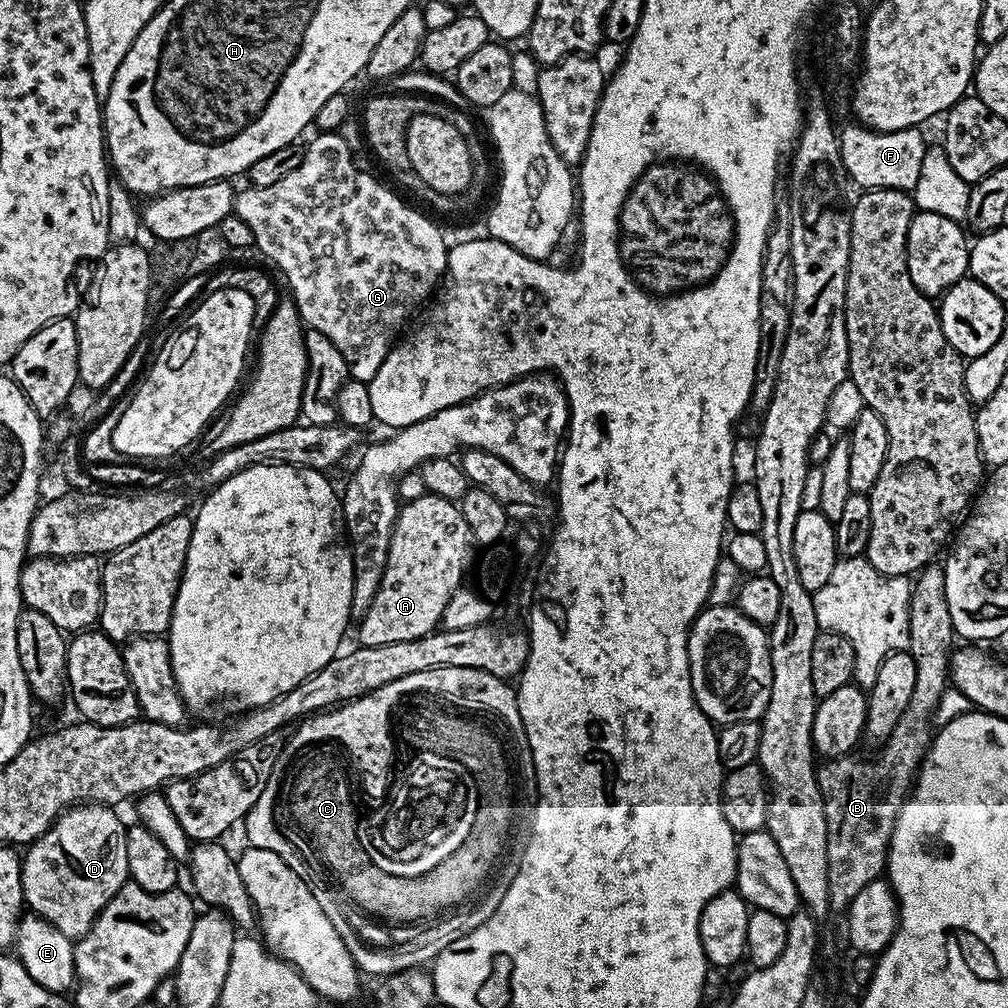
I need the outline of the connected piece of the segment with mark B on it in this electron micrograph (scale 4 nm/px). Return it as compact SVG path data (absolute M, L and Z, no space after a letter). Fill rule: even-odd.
M931 562L915 573L912 580L912 597L908 599L908 633L910 642L907 651L911 652L916 667L916 685L910 698L910 706L898 718L898 724L890 734L890 738L883 741L876 761L859 760L856 754L828 758L819 765L816 781L822 790L824 799L824 813L826 814L826 858L829 866L829 902L833 913L847 913L848 904L870 882L881 879L885 875L888 862L888 843L896 825L898 814L902 810L905 800L908 799L924 760L924 753L928 751L930 731L928 720L933 719L934 713L940 707L946 689L950 684L950 653L953 651L954 629L950 618L950 606L946 602L946 578L944 565L940 562Z

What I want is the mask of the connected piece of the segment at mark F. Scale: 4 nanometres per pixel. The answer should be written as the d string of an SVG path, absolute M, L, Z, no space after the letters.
M856 122L841 127L840 157L845 175L858 185L859 189L892 188L907 192L915 191L921 177L922 158L928 149L923 132L919 127L902 131L876 132Z

